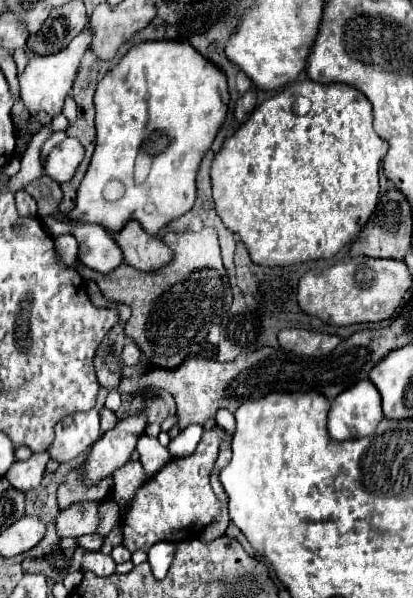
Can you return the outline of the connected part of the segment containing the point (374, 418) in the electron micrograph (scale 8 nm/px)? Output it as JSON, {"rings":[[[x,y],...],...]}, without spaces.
{"rings":[[[370,380],[356,382],[332,402],[328,414],[330,436],[338,442],[370,436],[384,418],[380,404],[380,392]]]}

